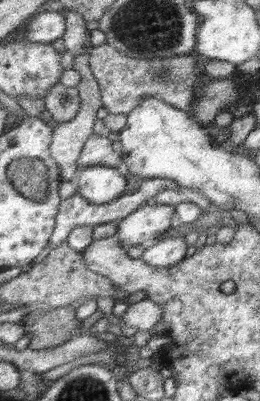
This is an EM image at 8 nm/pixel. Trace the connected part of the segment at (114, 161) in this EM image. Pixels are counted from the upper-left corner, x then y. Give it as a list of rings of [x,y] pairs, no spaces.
[[[93,133],[85,141],[77,165],[80,170],[91,166],[105,166],[120,168],[123,162],[119,159],[118,154],[113,150],[112,138],[100,136]]]

